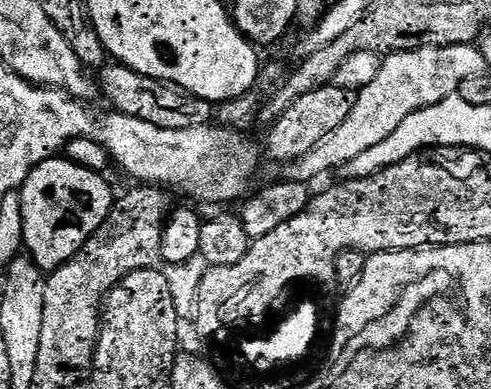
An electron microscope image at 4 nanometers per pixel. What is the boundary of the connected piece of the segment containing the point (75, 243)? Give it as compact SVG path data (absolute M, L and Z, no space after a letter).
M66 157L45 159L27 176L19 189L23 247L38 267L61 266L103 225L115 202L115 194L104 178L104 174L81 167Z

